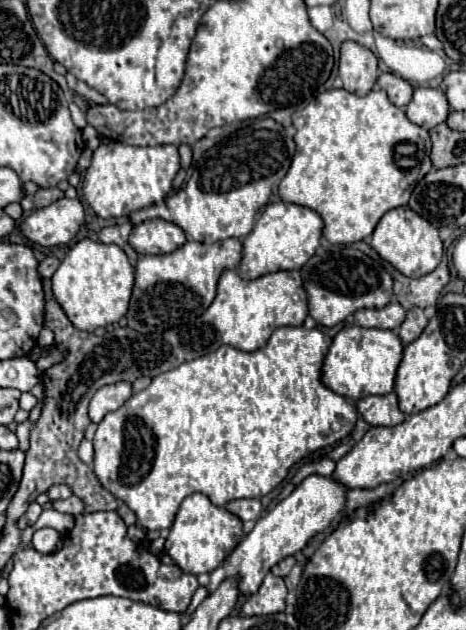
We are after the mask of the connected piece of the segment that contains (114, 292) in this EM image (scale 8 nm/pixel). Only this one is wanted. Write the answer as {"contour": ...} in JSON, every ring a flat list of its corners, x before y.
{"contour":[[83,238,65,254,51,282,55,300,71,324,79,330,93,332,95,328,115,324,125,316,133,288,133,266,119,246]]}

